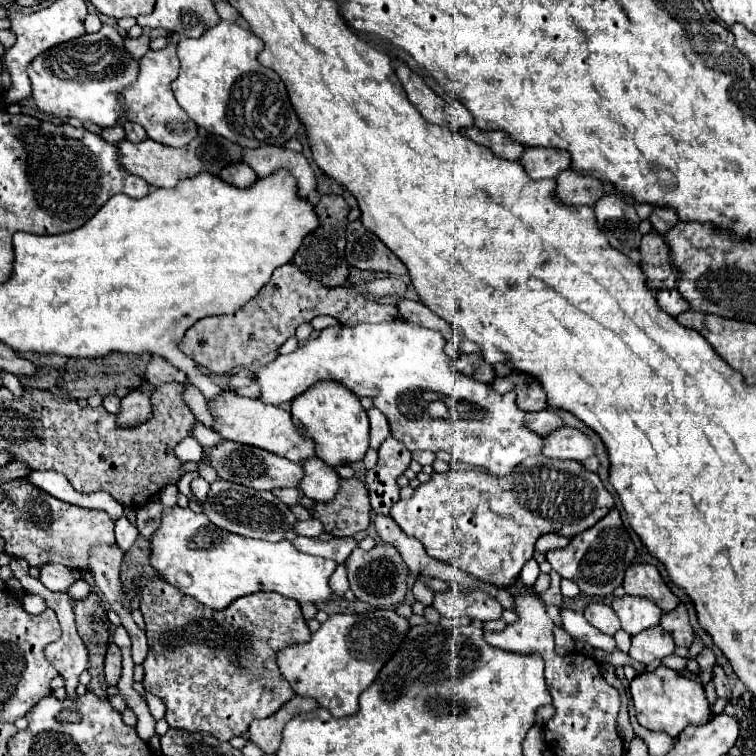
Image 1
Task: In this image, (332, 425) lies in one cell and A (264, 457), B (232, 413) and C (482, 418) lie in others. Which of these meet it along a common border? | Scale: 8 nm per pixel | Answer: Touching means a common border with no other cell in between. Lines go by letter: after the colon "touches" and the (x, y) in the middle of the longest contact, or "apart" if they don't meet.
A: apart
B: touches (302, 433)
C: touches (328, 380)

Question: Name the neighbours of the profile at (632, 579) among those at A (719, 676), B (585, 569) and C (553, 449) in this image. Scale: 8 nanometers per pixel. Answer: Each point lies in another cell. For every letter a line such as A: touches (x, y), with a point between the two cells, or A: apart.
A: apart
B: touches (624, 572)
C: apart

